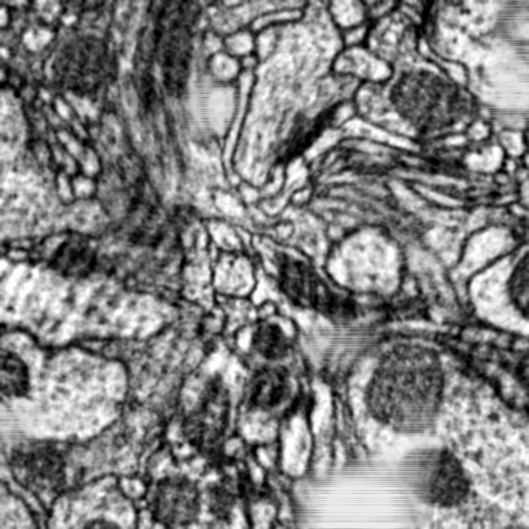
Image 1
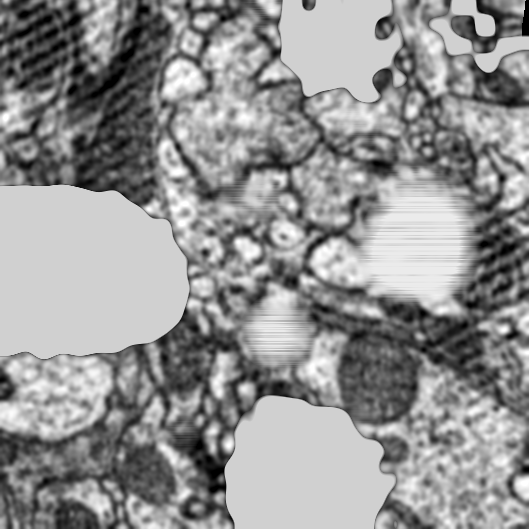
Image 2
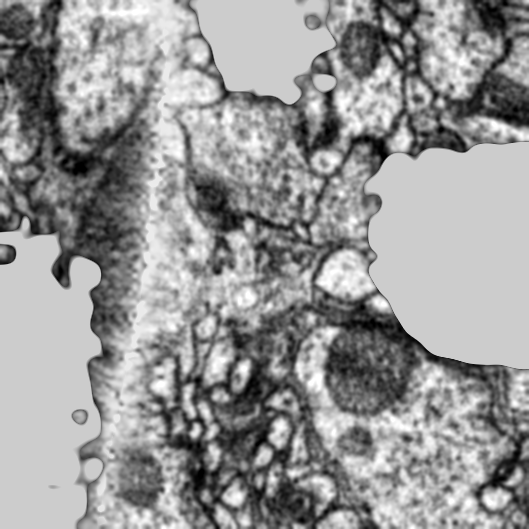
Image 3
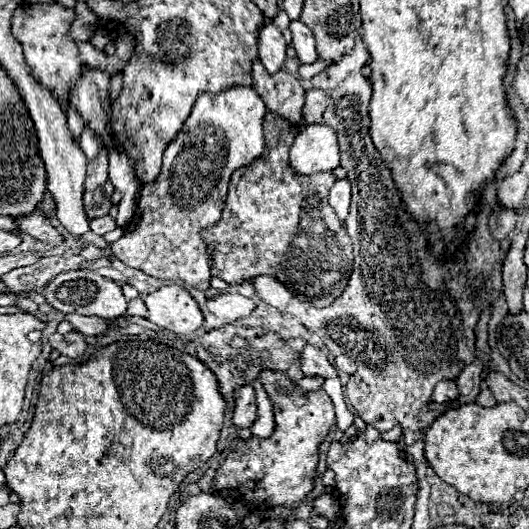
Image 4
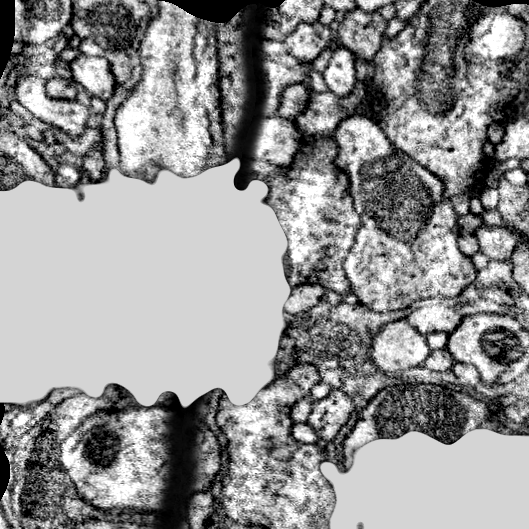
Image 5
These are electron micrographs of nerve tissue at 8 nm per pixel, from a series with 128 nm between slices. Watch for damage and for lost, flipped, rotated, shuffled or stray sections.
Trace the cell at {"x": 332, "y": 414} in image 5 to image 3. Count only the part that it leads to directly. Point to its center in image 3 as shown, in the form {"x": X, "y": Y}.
{"x": 284, "y": 399}

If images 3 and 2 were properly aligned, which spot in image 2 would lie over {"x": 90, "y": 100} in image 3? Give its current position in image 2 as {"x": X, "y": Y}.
{"x": 90, "y": 64}

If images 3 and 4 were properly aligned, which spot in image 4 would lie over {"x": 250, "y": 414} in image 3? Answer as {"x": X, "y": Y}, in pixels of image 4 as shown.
{"x": 283, "y": 442}

